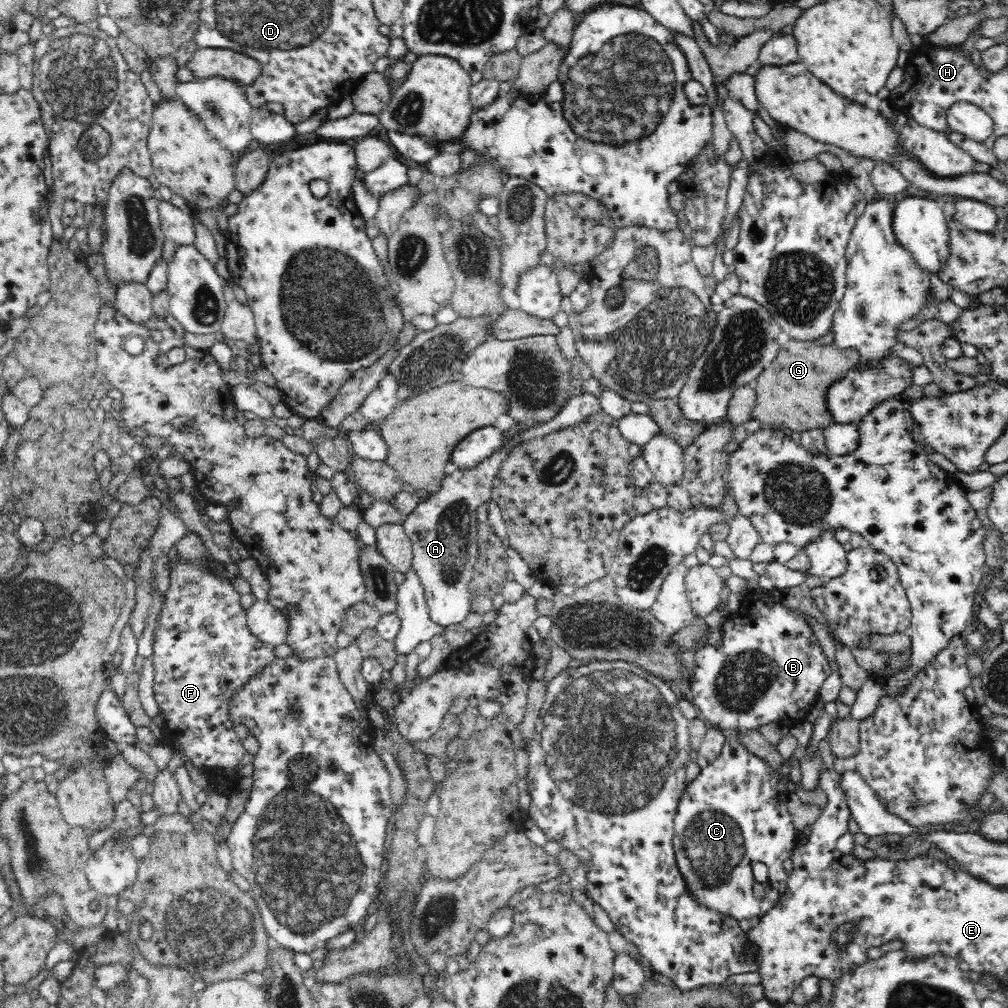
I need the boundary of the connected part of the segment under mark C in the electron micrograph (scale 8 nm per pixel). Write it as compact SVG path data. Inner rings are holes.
M734 739L728 740L720 757L716 759L715 762L712 762L712 764L709 763L706 768L702 768L699 776L688 784L687 788L684 789L684 792L680 794L681 798L674 816L674 836L672 838L672 844L674 847L676 866L686 882L686 891L698 901L698 905L708 907L708 909L718 912L718 915L729 916L731 919L740 922L744 919L752 919L753 917L765 915L778 904L783 892L786 892L788 884L788 874L786 874L782 864L784 864L785 860L791 858L791 854L798 846L799 832L792 824L793 818L788 813L787 808L790 791L789 780L784 777L778 769L770 767L765 760L757 758L754 754L748 752L740 742ZM754 862L764 862L764 864L768 866L769 878L763 883L766 891L764 900L756 899L754 894L752 894L752 886L754 884L752 864L754 864Z

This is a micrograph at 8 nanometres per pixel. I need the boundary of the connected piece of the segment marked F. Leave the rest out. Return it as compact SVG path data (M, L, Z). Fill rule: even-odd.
M182 561L178 563L172 570L170 570L170 588L166 594L166 601L164 606L162 607L162 611L160 613L159 625L155 630L156 638L153 642L153 671L154 671L154 686L153 691L155 692L155 700L159 708L162 708L164 711L165 721L162 727L162 739L166 745L170 745L171 748L178 747L184 751L184 754L188 757L189 760L192 760L194 766L198 767L198 769L204 770L204 772L214 772L211 774L211 778L207 779L207 785L210 789L213 789L214 792L218 792L222 795L230 796L235 793L235 785L237 781L241 778L237 774L238 764L244 757L245 747L242 742L240 742L240 738L236 736L236 732L234 731L234 724L232 721L228 719L228 699L232 694L234 694L234 690L238 690L242 684L248 680L250 676L254 676L256 672L260 672L262 668L268 666L270 662L274 662L277 660L274 657L274 645L262 643L262 641L258 641L256 636L250 633L250 629L248 629L246 614L247 611L242 608L240 605L240 597L241 594L236 591L233 586L233 581L230 579L222 577L216 577L212 575L212 573L206 573L202 567L196 567L196 565L192 565L186 561Z

